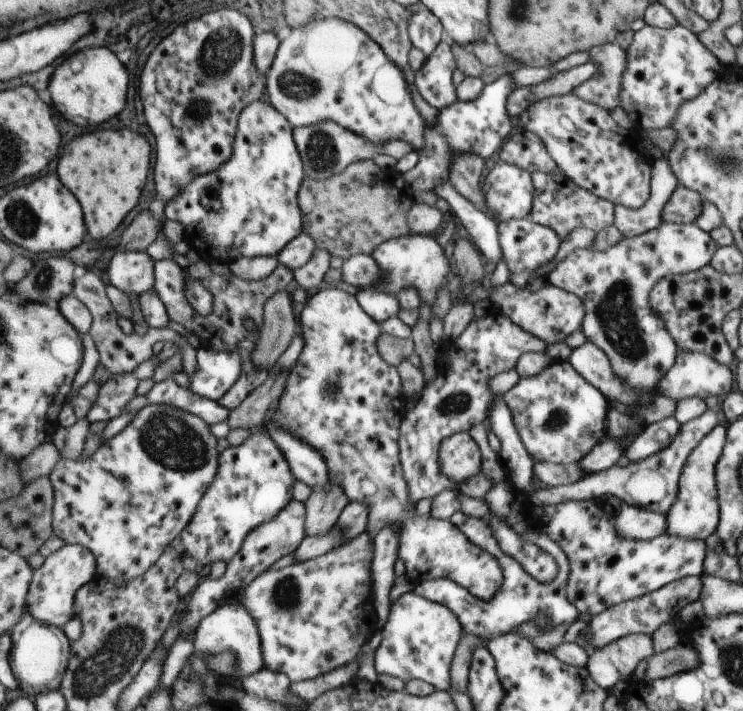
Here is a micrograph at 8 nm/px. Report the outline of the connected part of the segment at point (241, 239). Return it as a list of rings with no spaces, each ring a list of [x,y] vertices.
[[[267,100],[251,102],[239,113],[231,156],[225,166],[221,166],[221,170],[213,170],[213,174],[193,178],[193,182],[189,182],[181,194],[164,204],[165,219],[181,224],[181,238],[190,244],[200,260],[230,264],[241,256],[275,258],[289,240],[302,233],[303,220],[297,202],[299,180],[303,174],[302,159],[292,129],[288,119]]]

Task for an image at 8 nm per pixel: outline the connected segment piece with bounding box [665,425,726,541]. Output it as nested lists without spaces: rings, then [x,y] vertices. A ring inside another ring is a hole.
[[[716,425],[692,448],[678,478],[675,500],[665,514],[665,534],[685,540],[702,540],[714,533],[717,526],[715,500],[715,462],[725,444],[726,429]]]

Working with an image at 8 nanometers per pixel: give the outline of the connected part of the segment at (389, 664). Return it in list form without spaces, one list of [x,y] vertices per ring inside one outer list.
[[[413,591],[403,593],[391,603],[387,620],[381,628],[381,640],[373,652],[376,674],[402,681],[419,679],[431,684],[435,691],[447,691],[451,684],[449,666],[457,643],[463,634],[457,616],[442,604],[427,600]]]

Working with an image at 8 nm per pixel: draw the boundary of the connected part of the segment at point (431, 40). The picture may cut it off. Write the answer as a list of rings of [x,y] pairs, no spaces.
[[[425,8],[417,10],[407,20],[407,36],[412,46],[423,51],[426,56],[431,54],[445,37],[441,22]]]

